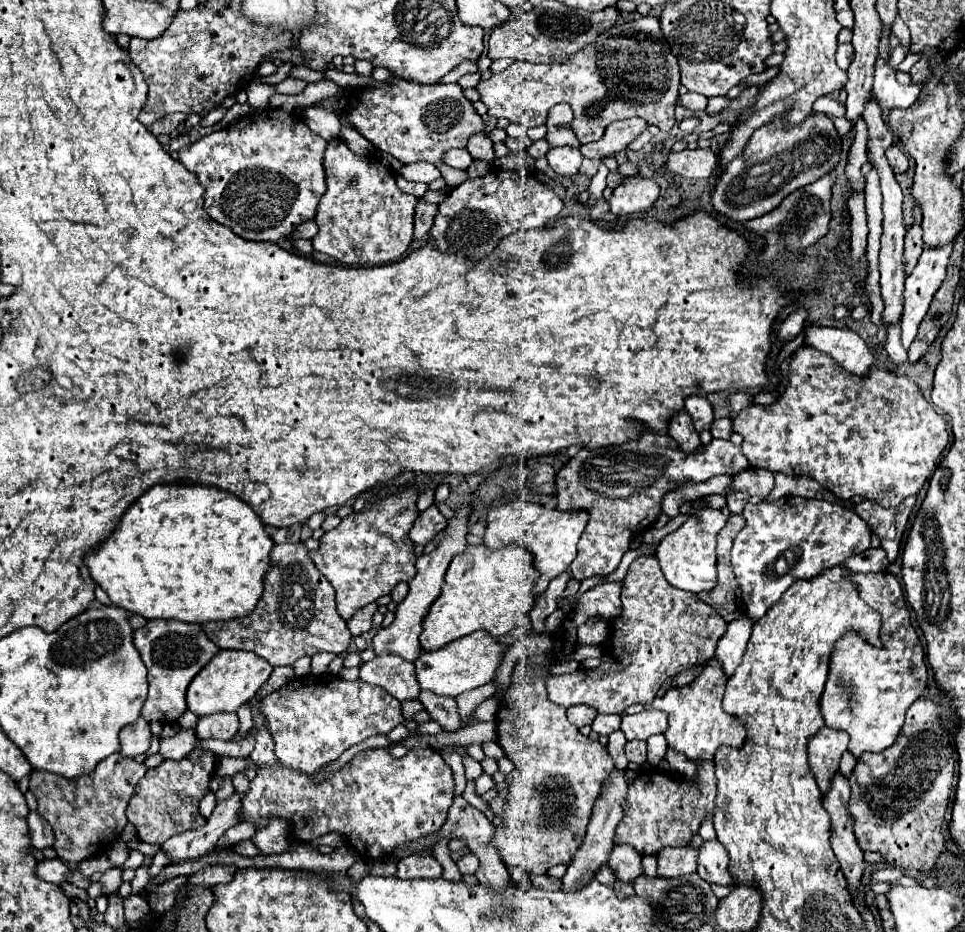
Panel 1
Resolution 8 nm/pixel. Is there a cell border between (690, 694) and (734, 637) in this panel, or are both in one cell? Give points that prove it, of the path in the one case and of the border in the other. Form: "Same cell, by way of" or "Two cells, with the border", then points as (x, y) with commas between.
Two cells, with the border (716, 657), (722, 663), (722, 668), (725, 670), (725, 675), (728, 678)

